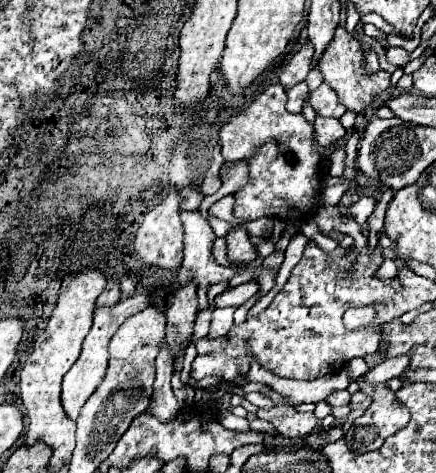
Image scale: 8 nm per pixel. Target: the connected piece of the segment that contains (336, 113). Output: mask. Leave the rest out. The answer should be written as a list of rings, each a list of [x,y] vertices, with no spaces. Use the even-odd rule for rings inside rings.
[[[325,82],[315,92],[309,94],[307,102],[311,104],[315,114],[319,114],[319,116],[341,118],[345,114],[345,110],[347,110],[343,104],[339,104],[337,94],[333,92],[333,88],[329,88],[329,84],[325,84]]]

